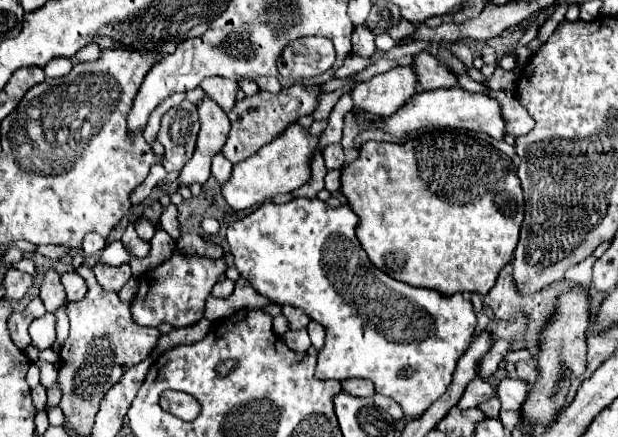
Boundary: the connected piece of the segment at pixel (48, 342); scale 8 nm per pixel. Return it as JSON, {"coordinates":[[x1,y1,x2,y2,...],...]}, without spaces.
{"coordinates":[[45,313,29,325,31,341,37,349,49,349,55,343,55,315]]}

